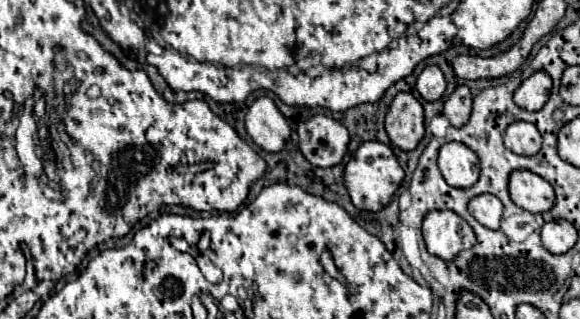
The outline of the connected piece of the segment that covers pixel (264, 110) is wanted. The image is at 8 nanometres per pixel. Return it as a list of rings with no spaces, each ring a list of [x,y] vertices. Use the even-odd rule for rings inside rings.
[[[267,95],[253,101],[245,113],[245,129],[251,139],[265,151],[281,151],[291,135],[291,127]]]

